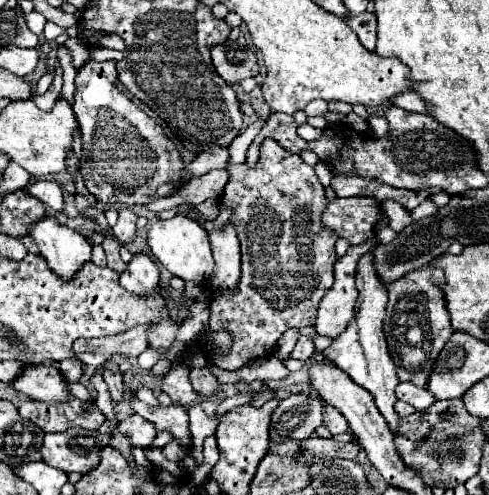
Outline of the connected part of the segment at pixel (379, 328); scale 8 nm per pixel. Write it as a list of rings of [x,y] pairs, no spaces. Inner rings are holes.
[[[373,249],[361,255],[357,263],[357,289],[359,289],[359,299],[355,305],[355,317],[349,321],[347,329],[333,341],[333,347],[325,349],[323,355],[335,363],[339,369],[343,369],[357,385],[367,389],[381,415],[389,423],[389,429],[395,431],[399,425],[399,415],[393,409],[393,403],[397,401],[395,397],[395,385],[399,383],[395,363],[389,355],[387,341],[383,335],[383,319],[385,319],[385,305],[387,305],[387,289],[377,279],[377,273],[373,271]]]

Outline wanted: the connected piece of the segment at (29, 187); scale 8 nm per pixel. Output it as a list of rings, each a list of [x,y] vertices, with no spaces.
[[[29,181],[25,185],[25,191],[37,199],[41,199],[45,205],[53,207],[55,211],[63,211],[63,193],[61,187],[55,181]]]

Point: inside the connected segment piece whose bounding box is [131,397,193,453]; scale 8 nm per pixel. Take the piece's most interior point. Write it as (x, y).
(174, 419)

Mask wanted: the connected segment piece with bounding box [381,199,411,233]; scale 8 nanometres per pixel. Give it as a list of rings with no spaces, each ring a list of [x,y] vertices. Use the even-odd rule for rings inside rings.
[[[387,199],[381,203],[381,207],[385,209],[385,213],[389,215],[389,227],[395,231],[395,233],[401,233],[407,225],[411,225],[411,217],[409,217],[409,211],[403,209],[397,201],[393,199]]]

